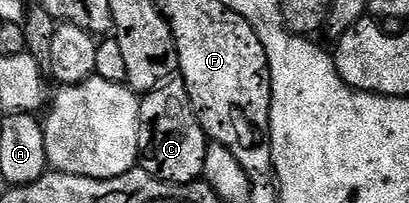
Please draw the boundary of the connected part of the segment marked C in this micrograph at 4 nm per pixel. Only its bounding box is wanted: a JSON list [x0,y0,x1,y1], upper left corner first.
[138,82,210,184]

